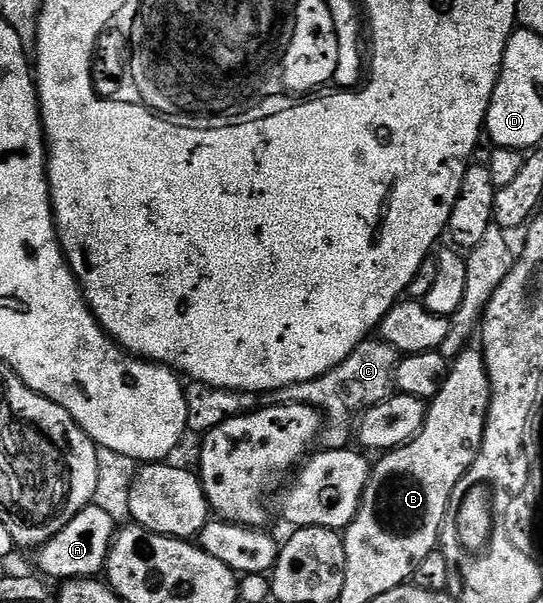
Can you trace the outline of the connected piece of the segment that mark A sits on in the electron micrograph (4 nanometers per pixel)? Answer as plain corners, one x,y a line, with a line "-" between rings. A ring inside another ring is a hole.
88,505
75,514
73,521
65,525
54,537
45,541
34,552
38,574
48,580
89,579
104,574
111,545
115,542
117,522
103,507

